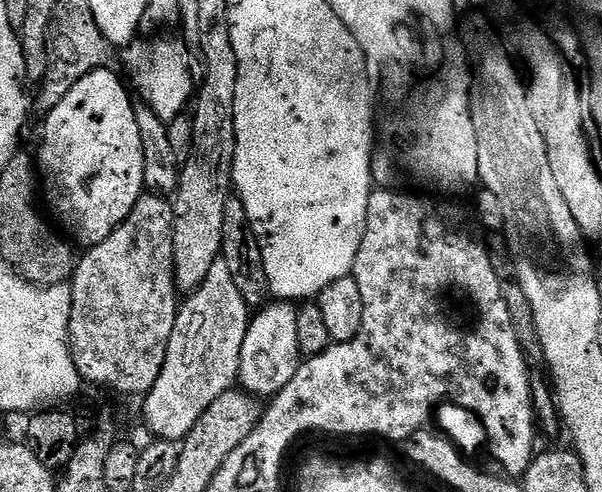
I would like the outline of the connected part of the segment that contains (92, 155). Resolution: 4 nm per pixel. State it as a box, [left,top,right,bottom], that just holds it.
[38,66,145,246]

